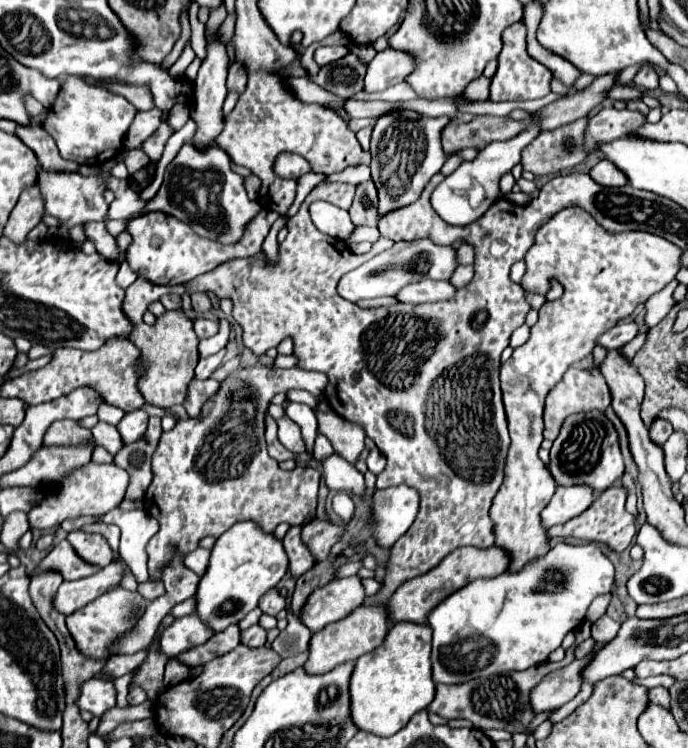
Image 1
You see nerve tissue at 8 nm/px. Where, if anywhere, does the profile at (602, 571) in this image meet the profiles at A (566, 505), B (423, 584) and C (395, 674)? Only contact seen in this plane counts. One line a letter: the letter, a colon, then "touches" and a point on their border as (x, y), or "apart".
A: apart
B: touches (462, 587)
C: touches (431, 652)

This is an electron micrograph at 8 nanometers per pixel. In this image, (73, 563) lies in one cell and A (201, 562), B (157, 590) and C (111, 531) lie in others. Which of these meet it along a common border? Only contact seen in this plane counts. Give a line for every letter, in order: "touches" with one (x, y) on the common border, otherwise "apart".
A: apart
B: apart
C: apart

